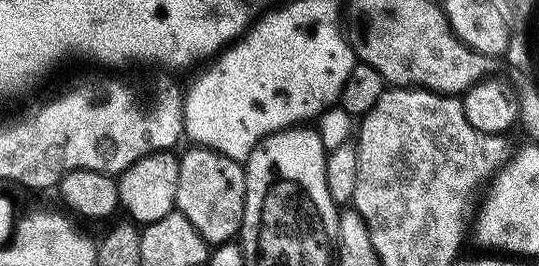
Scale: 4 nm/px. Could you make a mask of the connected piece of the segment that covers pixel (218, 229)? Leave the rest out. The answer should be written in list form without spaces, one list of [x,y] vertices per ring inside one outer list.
[[[189,148],[180,159],[177,210],[186,216],[210,247],[235,240],[243,230],[246,169],[241,163],[206,148]]]

